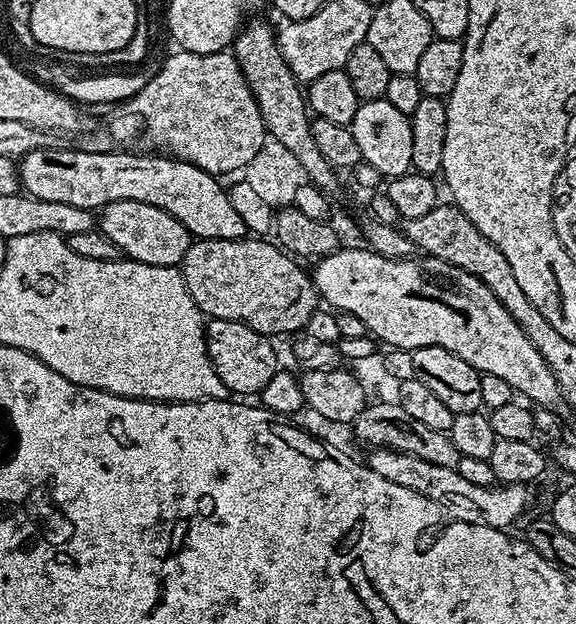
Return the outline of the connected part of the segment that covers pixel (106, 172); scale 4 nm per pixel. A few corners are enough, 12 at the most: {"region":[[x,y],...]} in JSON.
{"region":[[36,149],[30,197],[151,203],[194,238],[246,236],[226,186],[153,151]]}

